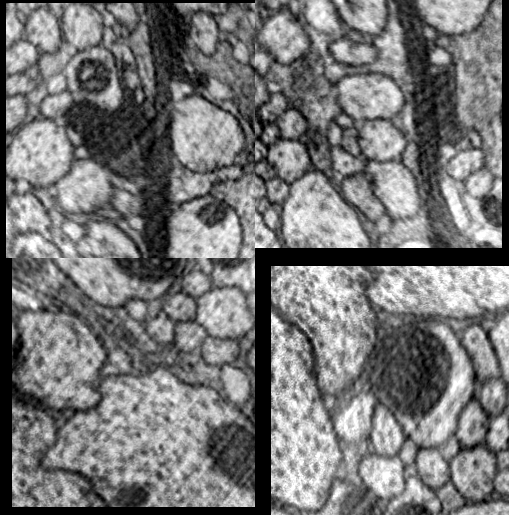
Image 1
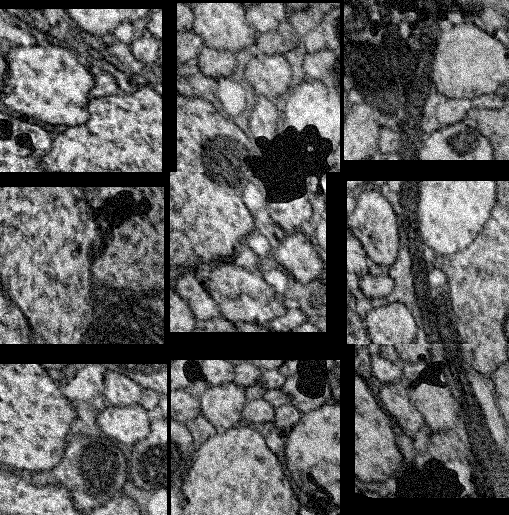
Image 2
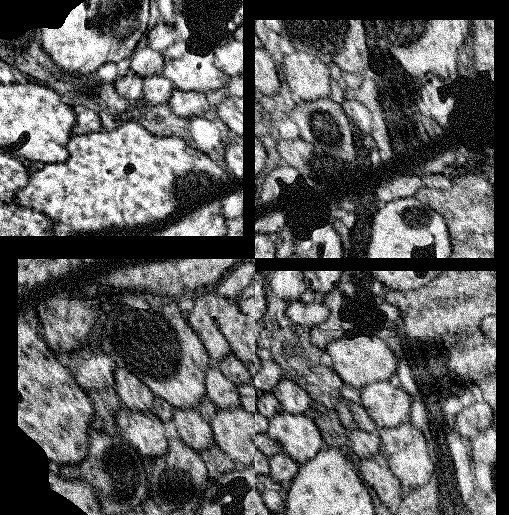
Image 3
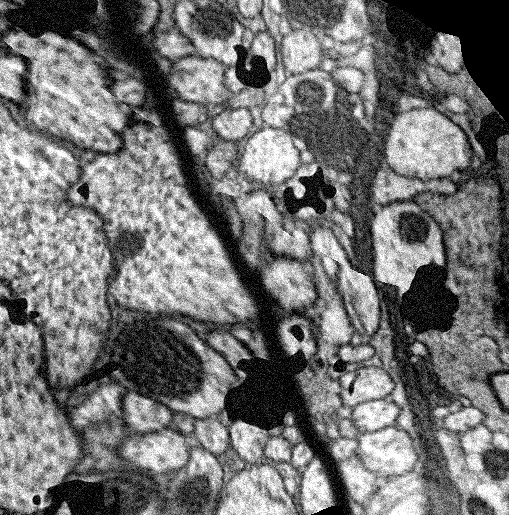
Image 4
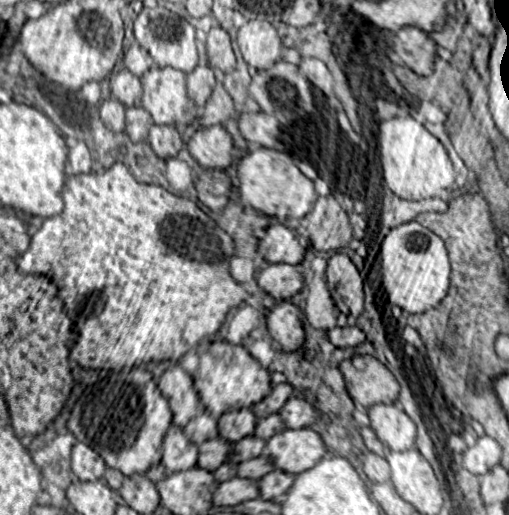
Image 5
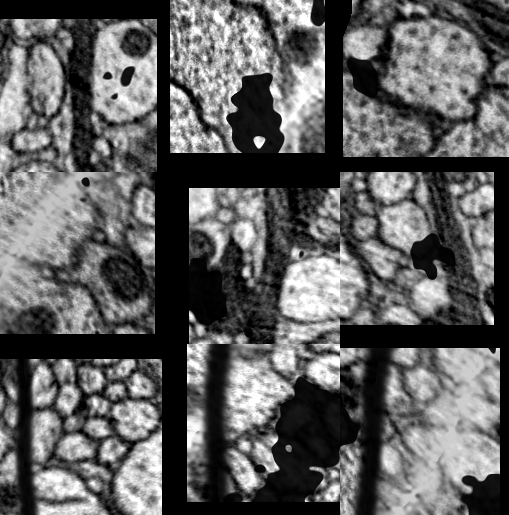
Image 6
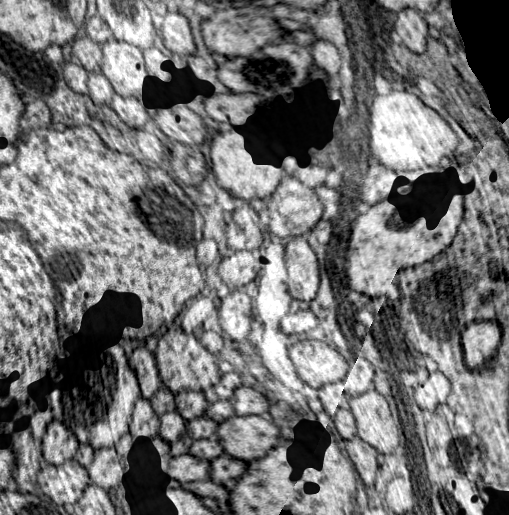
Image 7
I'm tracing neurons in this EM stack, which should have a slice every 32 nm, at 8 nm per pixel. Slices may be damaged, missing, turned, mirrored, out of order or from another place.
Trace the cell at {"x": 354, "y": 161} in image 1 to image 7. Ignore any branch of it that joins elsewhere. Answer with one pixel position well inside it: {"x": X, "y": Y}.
{"x": 345, "y": 425}

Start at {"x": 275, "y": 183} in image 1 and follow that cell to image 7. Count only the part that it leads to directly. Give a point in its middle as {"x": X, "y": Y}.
{"x": 225, "y": 469}

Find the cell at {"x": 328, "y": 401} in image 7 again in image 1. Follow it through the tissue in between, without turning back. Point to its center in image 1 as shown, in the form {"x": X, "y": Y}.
{"x": 380, "y": 142}

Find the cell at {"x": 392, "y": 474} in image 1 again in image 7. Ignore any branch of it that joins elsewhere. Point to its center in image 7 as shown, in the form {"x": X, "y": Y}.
{"x": 67, "y": 484}

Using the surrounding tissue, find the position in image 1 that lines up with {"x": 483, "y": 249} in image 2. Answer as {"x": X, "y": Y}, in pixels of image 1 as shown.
{"x": 491, "y": 32}

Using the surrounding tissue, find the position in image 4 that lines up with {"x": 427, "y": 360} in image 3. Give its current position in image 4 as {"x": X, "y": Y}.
{"x": 419, "y": 383}

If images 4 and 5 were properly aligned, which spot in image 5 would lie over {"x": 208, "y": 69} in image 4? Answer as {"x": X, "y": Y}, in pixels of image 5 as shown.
{"x": 168, "y": 82}

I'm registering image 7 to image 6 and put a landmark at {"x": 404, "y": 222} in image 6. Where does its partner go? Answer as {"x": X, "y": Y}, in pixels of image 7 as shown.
{"x": 373, "y": 416}

